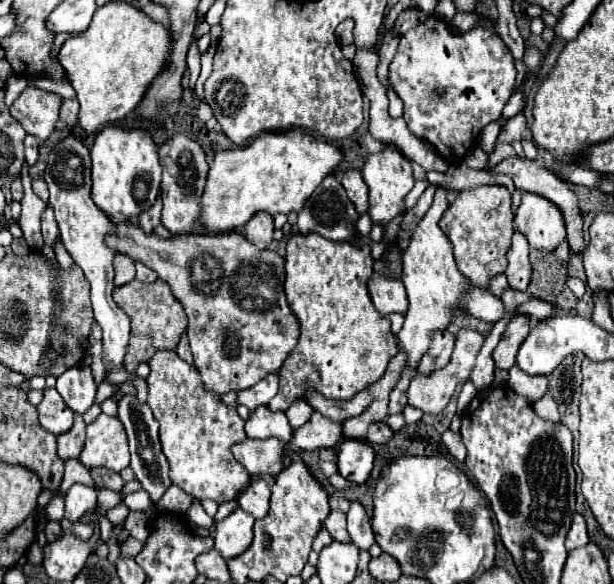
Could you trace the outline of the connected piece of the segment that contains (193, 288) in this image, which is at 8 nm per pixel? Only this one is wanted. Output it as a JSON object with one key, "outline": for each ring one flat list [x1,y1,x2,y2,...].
{"outline":[[120,223,116,233,108,237,112,249,128,253,132,259,152,267,160,279,168,281,176,299,184,305,188,313,188,337,194,355,194,365,200,367,200,375,206,389,220,395,228,391,242,391,258,383,272,371,278,371,290,351,296,347,300,329,296,315,290,313,286,293,284,293,284,259,274,251,256,249,240,233,190,233,184,237,160,239,156,235,144,233,132,223]]}

